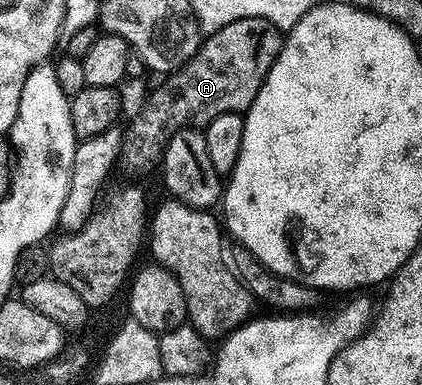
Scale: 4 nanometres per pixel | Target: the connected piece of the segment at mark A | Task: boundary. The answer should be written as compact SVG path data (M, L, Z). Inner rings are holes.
M245 18L232 24L224 24L215 34L207 34L198 47L196 56L188 60L180 69L165 79L163 86L158 86L150 94L150 99L142 106L142 111L135 116L124 130L122 139L122 158L134 170L150 170L159 165L162 153L166 151L166 141L177 130L187 128L205 128L216 116L224 116L224 112L242 114L249 111L253 102L258 99L260 88L268 76L268 72L276 64L282 51L283 31L277 30L268 20L263 18Z

